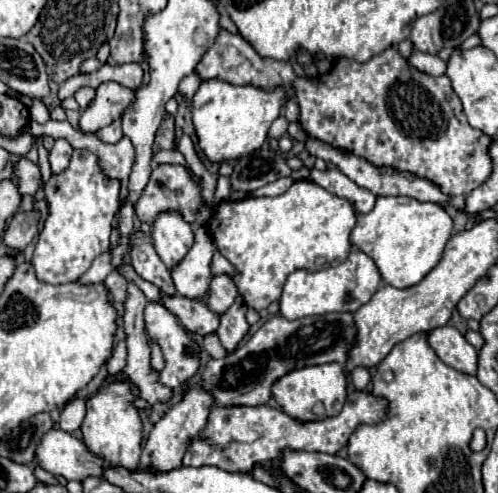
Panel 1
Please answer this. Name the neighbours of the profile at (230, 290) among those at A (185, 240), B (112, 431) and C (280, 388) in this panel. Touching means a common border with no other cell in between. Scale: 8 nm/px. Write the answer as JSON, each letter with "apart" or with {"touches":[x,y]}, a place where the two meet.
{"A":"apart","B":"apart","C":"apart"}

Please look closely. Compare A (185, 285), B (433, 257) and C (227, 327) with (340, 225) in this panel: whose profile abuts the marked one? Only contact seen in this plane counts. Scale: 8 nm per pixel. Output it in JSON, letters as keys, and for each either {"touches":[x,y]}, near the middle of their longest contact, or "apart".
{"A":{"touches":[212,236]},"B":{"touches":[351,231]},"C":{"touches":[244,299]}}

